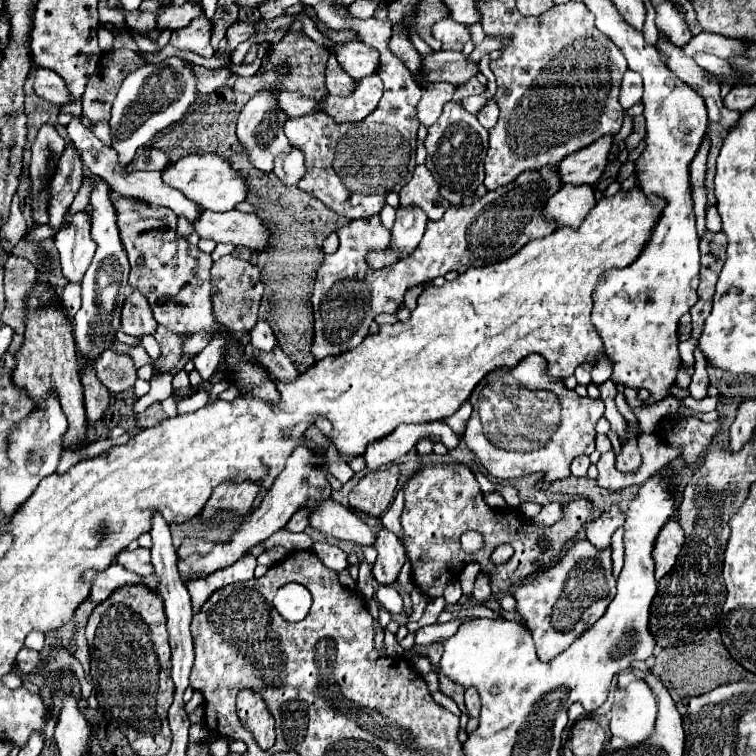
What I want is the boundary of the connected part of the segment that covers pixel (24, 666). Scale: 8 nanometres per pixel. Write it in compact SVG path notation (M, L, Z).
M26 647L16 657L16 663L18 663L18 667L20 667L22 673L34 673L34 671L38 671L38 667L42 665L42 661L44 661L44 655L40 651L32 651L32 649L26 649Z

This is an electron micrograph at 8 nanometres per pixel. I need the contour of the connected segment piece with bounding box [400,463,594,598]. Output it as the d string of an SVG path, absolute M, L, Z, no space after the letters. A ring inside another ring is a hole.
M442 463L442 465L422 465L422 467L420 467L420 469L418 469L418 471L416 471L416 473L414 473L410 479L408 479L408 483L406 483L406 485L414 485L414 497L412 497L412 495L406 495L406 503L404 503L404 509L400 518L400 523L404 534L404 545L408 557L410 557L410 563L412 563L413 579L415 585L424 594L431 598L442 595L442 591L444 591L444 587L448 585L448 581L449 583L454 581L454 577L458 577L458 573L462 571L462 567L464 567L464 565L468 565L468 563L472 563L472 561L480 563L480 567L482 567L482 573L488 573L490 587L492 587L492 593L494 593L494 595L496 595L496 593L500 593L500 591L508 591L510 587L516 587L518 583L522 583L522 581L528 577L528 575L532 575L532 573L536 573L538 569L542 569L542 565L550 565L550 563L552 563L552 561L554 561L554 559L560 555L562 547L564 547L568 541L574 541L574 539L576 539L576 537L578 537L578 535L580 535L580 533L586 529L586 525L588 525L590 521L594 521L594 513L592 513L592 501L588 501L588 499L574 499L574 501L572 501L572 525L570 525L570 529L568 529L568 527L562 527L562 525L554 525L554 529L552 529L552 531L550 531L548 527L538 527L538 525L536 525L532 519L526 519L524 515L520 517L520 511L518 511L518 509L512 509L512 511L510 511L510 509L506 509L506 511L502 511L502 509L492 509L492 507L490 507L490 505L484 501L484 495L482 495L482 491L480 491L480 485L478 485L476 477L472 475L472 471L470 471L470 469L468 469L464 463L456 463L456 465L448 465L448 463ZM470 529L474 529L474 531L480 531L480 533L484 535L484 547L482 547L480 551L476 551L474 555L468 555L468 553L464 553L464 551L462 551L462 547L460 547L460 541L458 541L458 539L460 539L460 535L462 535L464 531L470 531ZM548 531L550 531L554 537L550 537L550 533L548 533ZM540 535L546 535L546 537L550 537L550 539L552 539L552 549L550 549L550 551L546 551L546 553L544 553L544 551L540 551L540 547L538 547L538 537L540 537ZM500 543L510 543L510 545L514 547L514 555L512 555L512 559L510 559L508 563L504 563L504 565L500 565L500 567L490 567L490 563L488 563L488 557L490 557L490 553L492 553L492 551L494 551L494 549L496 549ZM436 557L438 557L438 567L440 567L440 570L436 571L435 574L433 572L433 577L428 577L427 571L430 572L431 570L429 570L427 563L434 563L434 561L436 561ZM420 559L424 559L424 561Z

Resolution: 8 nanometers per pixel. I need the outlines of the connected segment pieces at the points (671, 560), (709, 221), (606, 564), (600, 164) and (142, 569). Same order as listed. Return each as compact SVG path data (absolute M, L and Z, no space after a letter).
M670 519L656 537L656 547L652 551L652 559L656 563L656 579L660 581L676 563L676 557L684 543L684 531L676 519Z
M708 205L706 207L706 229L710 231L720 231L720 215L716 211L716 205Z
M586 539L576 541L558 563L538 571L532 583L516 587L512 595L518 601L518 613L524 617L528 629L534 635L538 659L552 661L604 615L610 599L616 595L610 549L598 551Z
M612 137L598 139L592 143L592 147L584 147L584 151L576 151L576 155L568 155L568 159L562 159L558 165L558 175L562 185L594 185L606 163L608 163L608 151L612 147Z
M138 547L136 551L124 551L118 555L118 563L124 565L128 571L134 571L136 575L148 577L152 575L152 561L150 561L150 549Z

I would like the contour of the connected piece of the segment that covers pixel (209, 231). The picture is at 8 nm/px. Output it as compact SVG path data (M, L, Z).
M202 211L200 219L196 223L188 223L188 219L178 217L176 235L188 237L192 233L198 233L202 239L212 239L216 243L234 243L244 245L248 249L262 249L268 245L268 229L262 225L262 221L252 213L240 213L240 211Z

